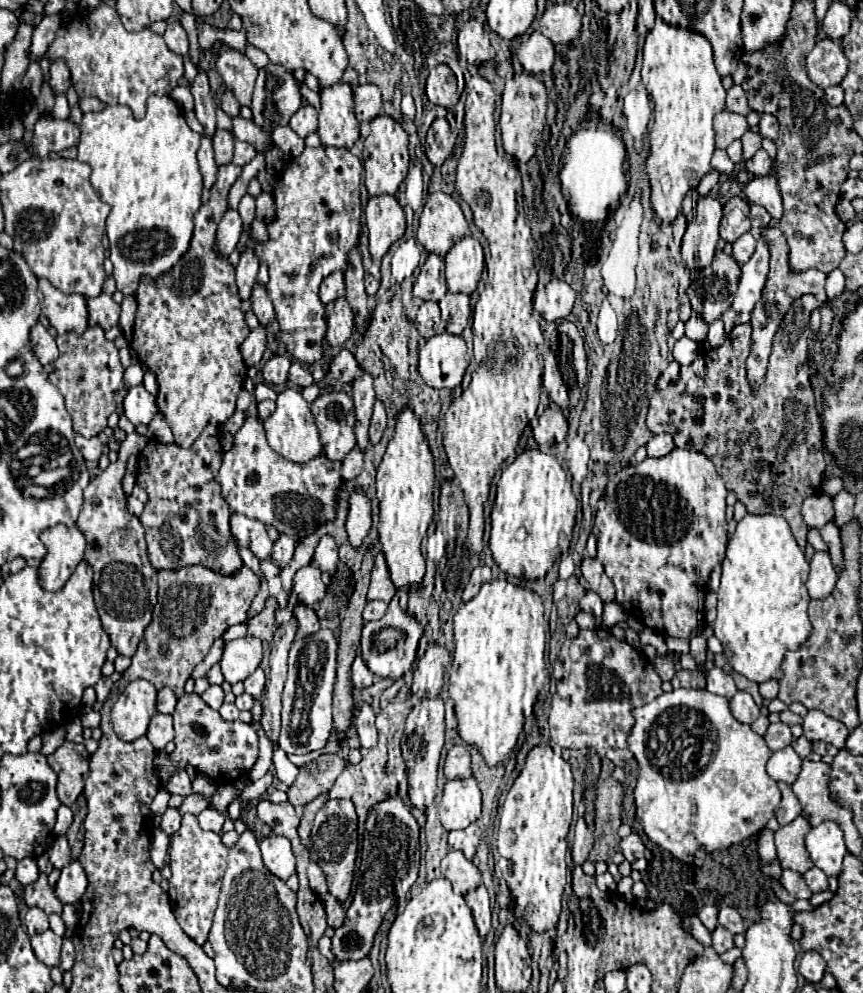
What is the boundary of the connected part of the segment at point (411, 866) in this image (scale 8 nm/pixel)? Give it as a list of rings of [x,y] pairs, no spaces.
[[[396,795],[378,803],[366,821],[362,841],[362,885],[356,889],[342,927],[332,937],[332,953],[336,961],[358,961],[370,955],[374,935],[390,907],[398,901],[396,889],[410,889],[418,877],[420,865],[420,827],[410,813],[410,807]]]

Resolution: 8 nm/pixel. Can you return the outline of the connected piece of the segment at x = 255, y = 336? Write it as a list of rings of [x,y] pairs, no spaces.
[[[258,327],[258,329],[254,329],[254,331],[244,339],[244,343],[240,345],[244,363],[246,363],[248,367],[258,365],[260,359],[262,359],[262,355],[264,355],[264,349],[266,349],[266,329],[264,329],[264,327]]]

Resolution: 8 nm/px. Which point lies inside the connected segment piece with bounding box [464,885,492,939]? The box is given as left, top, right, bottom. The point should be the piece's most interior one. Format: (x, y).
(478, 899)

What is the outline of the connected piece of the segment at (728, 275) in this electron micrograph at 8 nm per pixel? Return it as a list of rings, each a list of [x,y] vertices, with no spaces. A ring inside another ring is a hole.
[[[716,251],[714,263],[712,263],[712,279],[704,279],[704,309],[702,317],[706,323],[712,323],[718,319],[734,299],[734,291],[738,287],[740,279],[740,265],[732,255],[726,255],[724,251]]]

